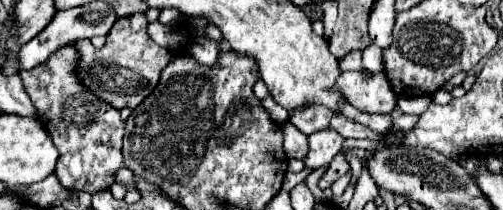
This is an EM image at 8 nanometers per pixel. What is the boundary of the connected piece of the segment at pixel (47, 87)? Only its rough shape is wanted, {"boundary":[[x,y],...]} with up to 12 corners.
{"boundary":[[76,44],[20,74],[66,190],[124,166],[120,112],[82,86]]}

